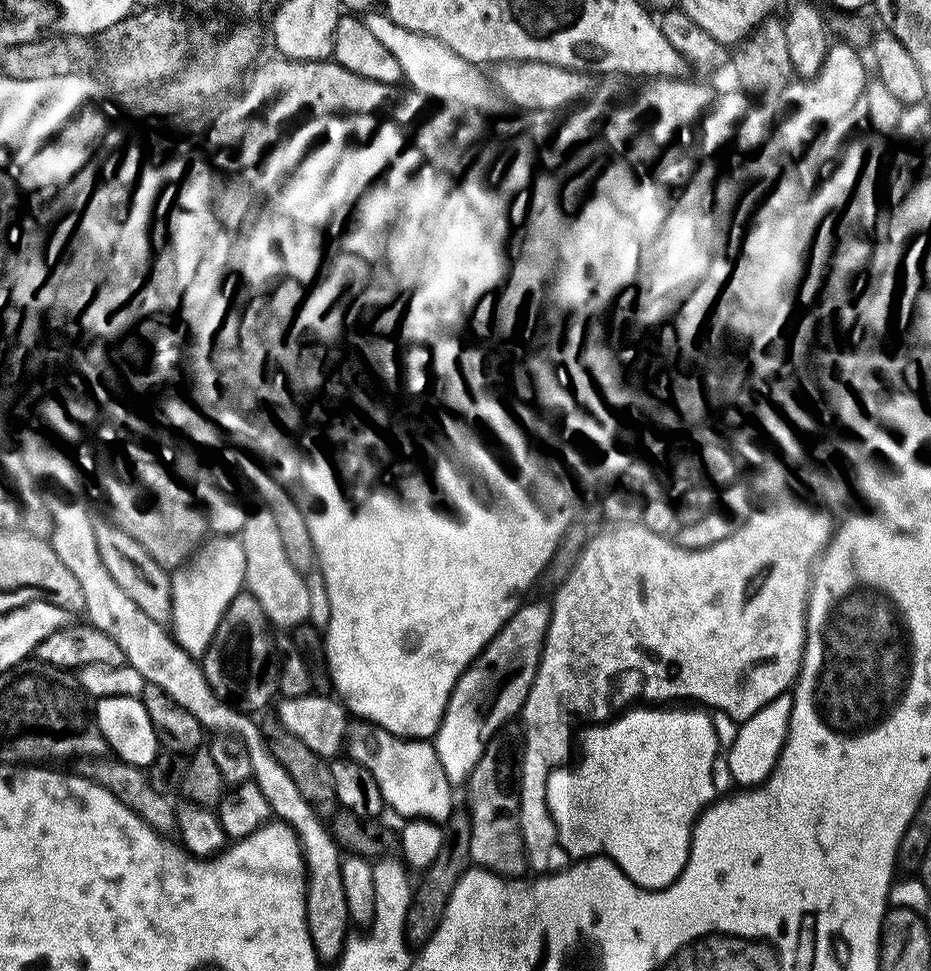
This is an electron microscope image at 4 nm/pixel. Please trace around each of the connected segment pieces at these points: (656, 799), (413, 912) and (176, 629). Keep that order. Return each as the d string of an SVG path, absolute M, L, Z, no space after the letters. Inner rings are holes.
M617 715L614 719L587 727L582 736L582 742L578 744L578 760L572 765L564 764L552 770L544 781L545 800L550 816L556 830L557 845L570 856L571 859L605 858L619 866L628 878L633 878L646 884L646 886L662 886L670 882L676 872L680 870L686 847L692 842L692 830L697 817L707 808L717 795L714 786L714 762L718 752L718 736L714 724L708 716L668 716L666 718L652 718L645 720L642 716Z
M464 814L453 815L447 821L442 850L434 858L432 865L421 875L424 877L421 878L420 885L418 883L415 885L412 901L408 907L404 935L408 937L409 945L423 946L427 944L428 939L438 930L438 926L446 914L450 894L470 864L468 851L470 850L471 829L472 823Z
M213 535L205 539L200 547L171 573L172 611L170 631L172 639L186 650L186 654L200 658L218 630L226 606L244 588L246 574L246 554L242 542L236 536ZM212 539L212 540L211 540Z

